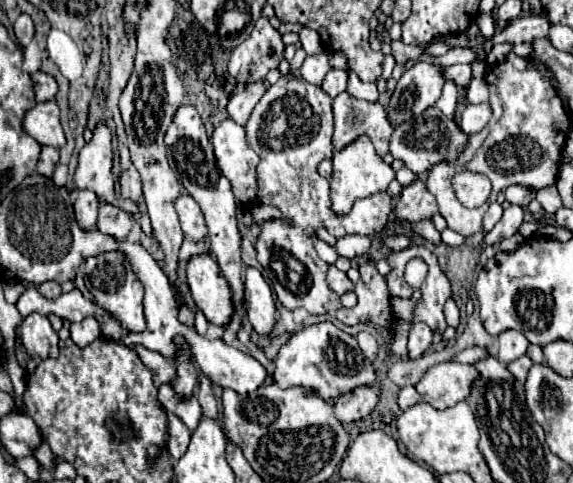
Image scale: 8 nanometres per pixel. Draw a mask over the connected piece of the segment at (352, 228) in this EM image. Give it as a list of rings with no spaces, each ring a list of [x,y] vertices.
[[[285,75],[275,85],[271,85],[263,97],[259,99],[257,107],[253,109],[253,115],[249,117],[249,123],[245,125],[247,131],[247,143],[257,151],[261,157],[261,163],[257,165],[257,199],[263,205],[273,205],[281,211],[281,219],[269,219],[261,225],[261,233],[255,241],[257,261],[263,265],[265,275],[271,283],[271,287],[277,293],[277,299],[287,309],[305,307],[309,313],[329,313],[333,315],[341,307],[341,299],[337,293],[333,293],[327,287],[325,275],[329,265],[319,259],[315,251],[315,235],[320,227],[326,228],[336,238],[347,234],[369,235],[389,221],[389,215],[393,211],[391,197],[383,191],[377,195],[371,195],[367,199],[361,199],[355,203],[355,207],[347,215],[333,215],[331,203],[329,203],[329,181],[317,173],[317,167],[323,159],[333,157],[333,111],[331,111],[333,99],[323,93],[321,87],[307,83],[301,77]]]

